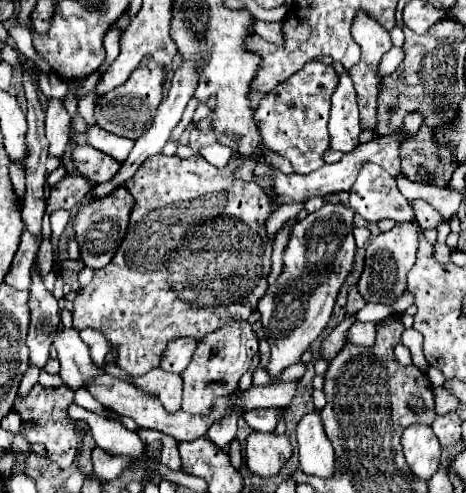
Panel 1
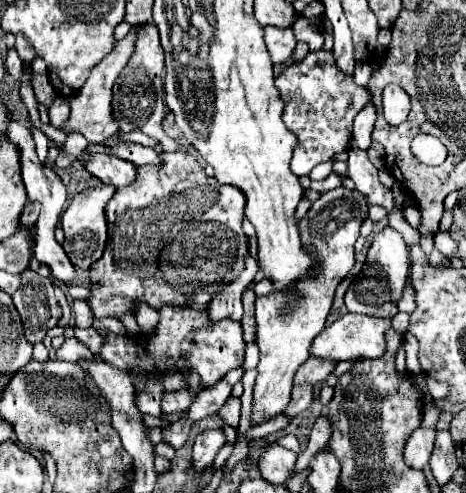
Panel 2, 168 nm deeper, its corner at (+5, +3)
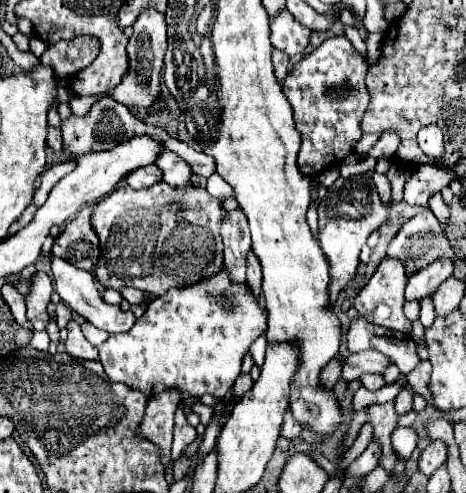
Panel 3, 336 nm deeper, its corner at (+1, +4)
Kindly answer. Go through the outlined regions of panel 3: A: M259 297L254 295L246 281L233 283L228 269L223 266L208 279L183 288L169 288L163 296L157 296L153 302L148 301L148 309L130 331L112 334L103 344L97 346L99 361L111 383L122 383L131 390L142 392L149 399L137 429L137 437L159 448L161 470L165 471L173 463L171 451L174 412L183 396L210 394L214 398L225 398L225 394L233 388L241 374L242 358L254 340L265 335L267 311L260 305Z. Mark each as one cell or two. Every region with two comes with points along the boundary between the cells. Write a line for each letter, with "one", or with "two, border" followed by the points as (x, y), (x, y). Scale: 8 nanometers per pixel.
A: two, border (182, 396), (177, 390), (165, 390), (148, 398)

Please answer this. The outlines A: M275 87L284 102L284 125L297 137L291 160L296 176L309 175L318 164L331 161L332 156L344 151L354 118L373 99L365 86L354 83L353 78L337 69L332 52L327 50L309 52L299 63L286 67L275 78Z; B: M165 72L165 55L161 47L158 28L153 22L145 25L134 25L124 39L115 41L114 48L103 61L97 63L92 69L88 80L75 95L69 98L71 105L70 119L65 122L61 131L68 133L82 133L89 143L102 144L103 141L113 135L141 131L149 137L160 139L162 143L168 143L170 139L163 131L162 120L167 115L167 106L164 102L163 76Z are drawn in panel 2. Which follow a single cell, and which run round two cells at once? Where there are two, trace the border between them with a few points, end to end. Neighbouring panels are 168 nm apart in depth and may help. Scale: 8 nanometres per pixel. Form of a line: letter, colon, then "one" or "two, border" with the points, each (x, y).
A: one
B: two, border (142, 25), (138, 29), (138, 37), (133, 52), (112, 85), (110, 111), (119, 131)

